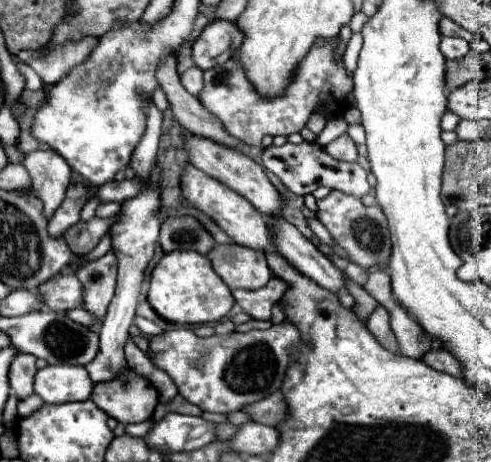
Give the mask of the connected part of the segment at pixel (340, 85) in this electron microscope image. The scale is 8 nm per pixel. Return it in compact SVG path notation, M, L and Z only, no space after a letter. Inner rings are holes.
M319 39L317 45L309 51L309 55L301 61L291 87L279 99L273 101L261 99L255 93L253 85L247 81L237 59L229 59L223 67L205 71L205 87L197 95L197 99L211 115L215 115L223 123L229 135L237 137L247 145L259 147L265 135L289 137L291 133L299 133L305 127L309 115L317 109L317 103L325 105L327 111L335 115L337 109L341 109L347 103L347 93L353 89L353 81L347 77L343 63L333 61L333 49L337 41L339 39L331 41Z

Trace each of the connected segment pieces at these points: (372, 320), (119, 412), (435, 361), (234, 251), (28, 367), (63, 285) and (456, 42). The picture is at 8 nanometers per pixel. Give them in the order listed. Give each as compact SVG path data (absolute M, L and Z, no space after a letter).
M379 305L371 317L367 319L367 327L369 331L373 333L373 337L391 353L399 353L399 347L397 347L397 339L395 335L391 333L391 327L389 327L389 313Z
M127 369L111 383L97 383L91 401L109 417L127 425L151 419L159 403L159 393L143 377Z
M432 349L423 356L423 361L431 368L450 375L461 376L461 364L444 349Z
M237 243L215 245L207 253L215 273L229 285L229 289L259 289L271 279L263 251L255 251Z
M19 351L11 361L9 387L11 387L11 393L15 393L19 399L33 395L33 377L37 371L35 359L37 359L35 355Z
M67 271L55 275L55 279L47 279L47 283L41 283L37 293L43 299L43 307L49 307L51 311L69 311L83 303L83 287L79 287L75 273Z
M443 37L439 49L445 55L445 59L461 59L463 55L467 55L471 45L459 37Z

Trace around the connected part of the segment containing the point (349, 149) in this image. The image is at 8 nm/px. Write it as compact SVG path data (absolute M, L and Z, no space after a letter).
M341 135L337 137L335 141L331 141L325 151L337 159L337 161L357 161L357 149L355 149L355 143L347 137L347 135Z

